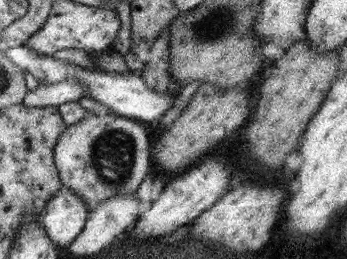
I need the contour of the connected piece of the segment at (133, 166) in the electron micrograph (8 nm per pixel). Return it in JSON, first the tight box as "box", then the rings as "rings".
{"box":[53,112,152,210],"rings":[[[113,112],[105,116],[91,114],[77,121],[58,136],[53,147],[55,167],[59,172],[62,186],[73,191],[73,194],[79,196],[83,204],[91,210],[101,202],[107,202],[115,194],[135,194],[151,169],[152,139],[152,134],[147,132],[144,124]]]}

